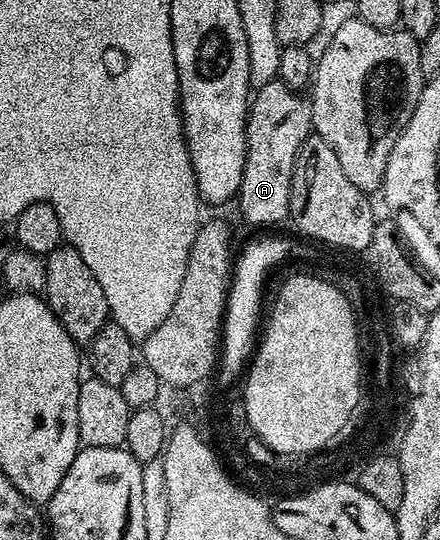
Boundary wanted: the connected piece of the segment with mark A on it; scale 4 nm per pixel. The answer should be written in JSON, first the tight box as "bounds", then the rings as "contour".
{"bounds":[238,80,312,226],"contour":[[[279,80],[259,87],[260,94],[251,99],[246,128],[246,160],[238,195],[240,214],[252,226],[272,226],[289,217],[290,184],[298,148],[312,128],[312,103],[303,93],[293,92]]]}

